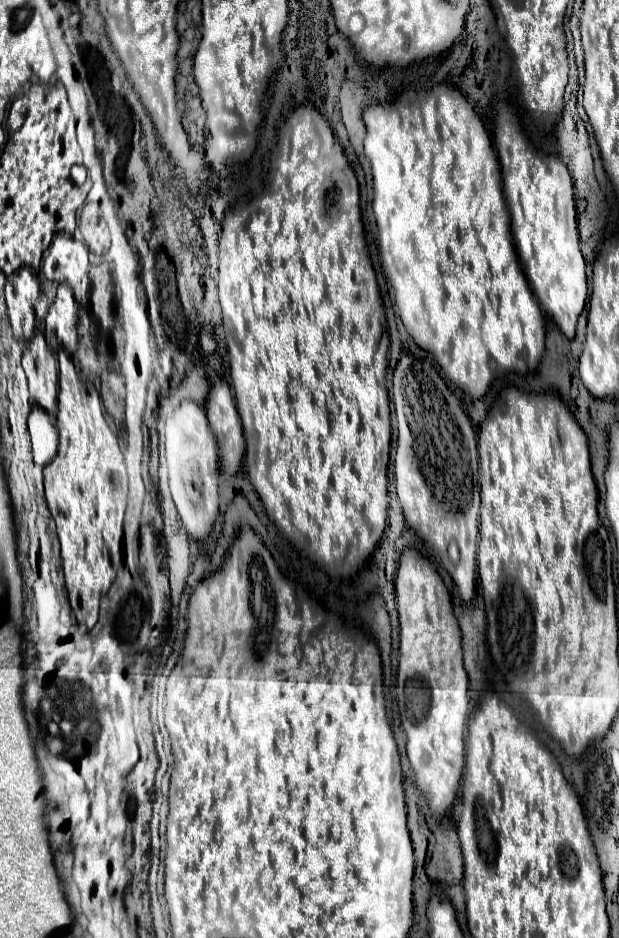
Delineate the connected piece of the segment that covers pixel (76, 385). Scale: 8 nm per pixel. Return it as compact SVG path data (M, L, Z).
M59 350L59 412L57 412L57 432L59 432L59 450L55 458L45 464L45 498L49 510L57 522L57 534L61 540L61 558L63 574L71 600L71 608L77 616L77 622L83 622L87 628L97 624L101 594L105 594L115 580L117 568L121 566L121 538L123 538L123 512L127 504L127 472L123 464L123 454L119 450L117 436L111 432L105 416L103 404L97 396L91 396L87 386L79 380L75 366L67 352Z

